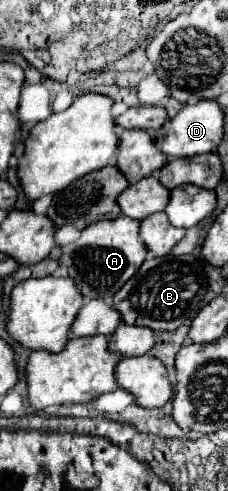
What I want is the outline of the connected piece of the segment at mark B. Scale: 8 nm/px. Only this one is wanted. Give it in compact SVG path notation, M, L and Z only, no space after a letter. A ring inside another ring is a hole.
M164 255L164 257L152 257L142 263L140 271L114 295L112 305L122 313L122 321L126 325L142 325L152 327L154 331L176 331L180 325L192 321L196 313L200 311L200 303L208 291L208 275L204 271L204 265L194 255Z

